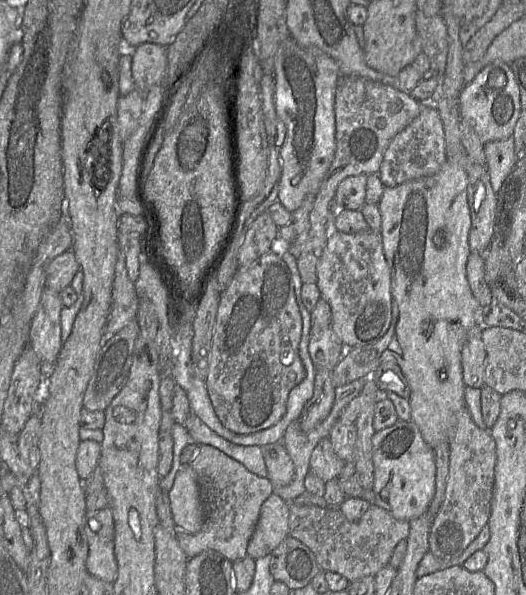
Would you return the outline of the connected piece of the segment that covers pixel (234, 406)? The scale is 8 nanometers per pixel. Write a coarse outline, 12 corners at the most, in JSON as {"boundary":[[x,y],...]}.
{"boundary":[[283,258],[238,268],[205,375],[224,427],[282,419],[306,376]]}

